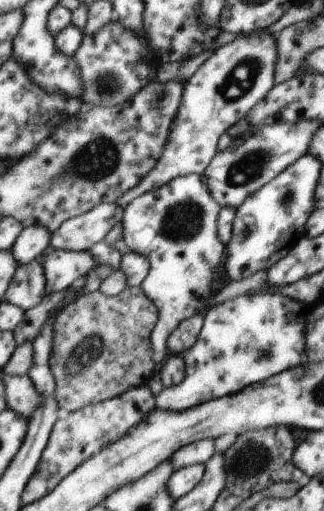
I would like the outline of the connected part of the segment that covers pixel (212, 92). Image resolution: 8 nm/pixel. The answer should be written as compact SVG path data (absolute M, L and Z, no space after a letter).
M255 30L252 35L240 35L234 41L213 51L212 55L204 61L195 74L183 85L184 90L178 112L170 127L164 152L155 164L155 167L132 190L125 192L116 201L116 204L125 207L132 199L169 183L177 176L203 174L205 168L219 150L219 138L227 133L233 124L239 122L241 118L247 117L257 103L273 89L277 62L277 40L273 39L272 33L268 33L265 30Z

